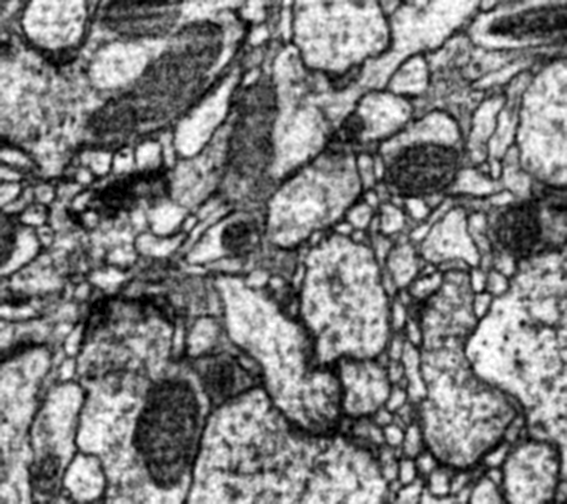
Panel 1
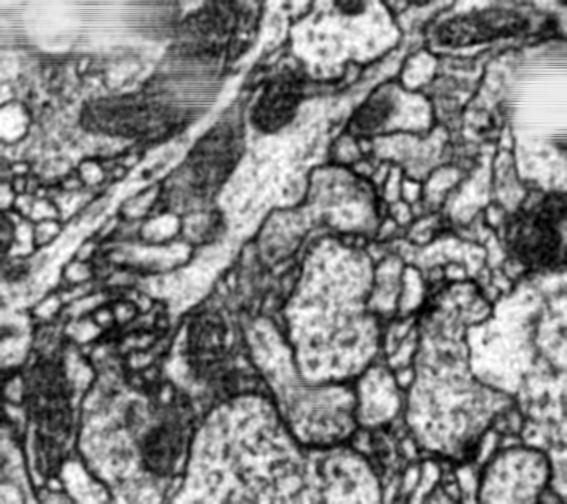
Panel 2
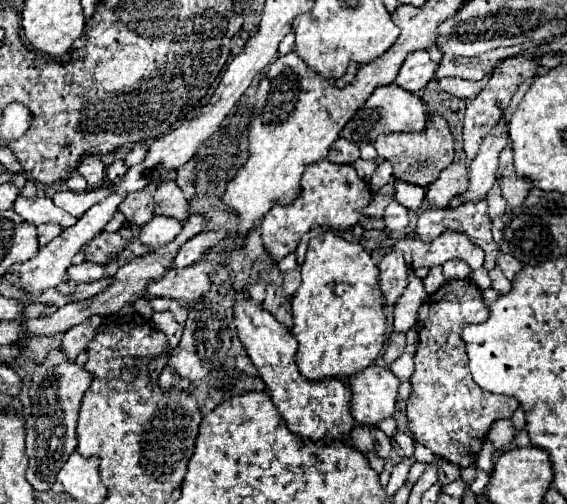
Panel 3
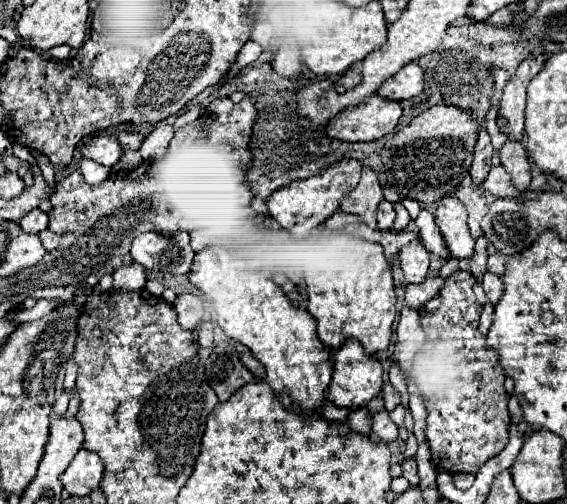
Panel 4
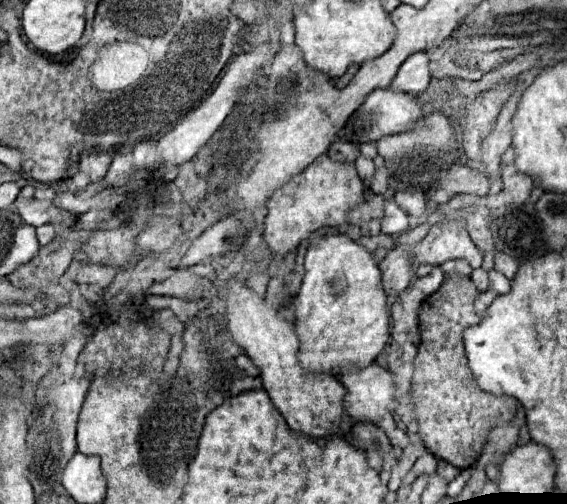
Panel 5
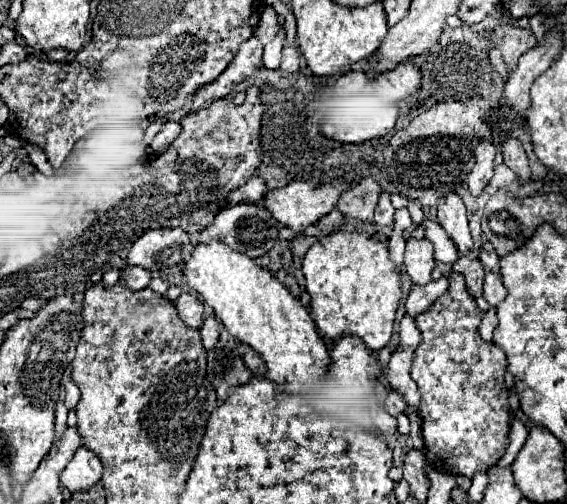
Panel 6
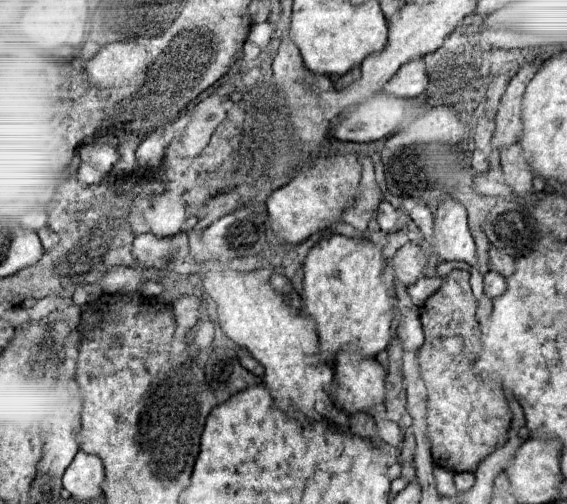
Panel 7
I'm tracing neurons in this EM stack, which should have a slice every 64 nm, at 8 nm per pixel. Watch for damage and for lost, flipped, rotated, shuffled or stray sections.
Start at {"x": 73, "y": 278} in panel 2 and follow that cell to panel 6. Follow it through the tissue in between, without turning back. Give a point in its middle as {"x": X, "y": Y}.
{"x": 137, "y": 278}

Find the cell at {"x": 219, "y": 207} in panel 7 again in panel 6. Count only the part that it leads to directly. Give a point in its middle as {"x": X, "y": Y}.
{"x": 251, "y": 193}

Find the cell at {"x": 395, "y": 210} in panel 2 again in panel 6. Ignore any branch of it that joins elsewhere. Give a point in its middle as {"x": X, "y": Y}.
{"x": 384, "y": 215}

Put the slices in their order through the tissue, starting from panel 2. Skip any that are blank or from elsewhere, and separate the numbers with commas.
2, 3, 5, 1, 7, 4, 6

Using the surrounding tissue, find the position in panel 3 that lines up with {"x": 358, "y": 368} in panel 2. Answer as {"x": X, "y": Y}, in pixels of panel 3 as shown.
{"x": 358, "y": 368}

